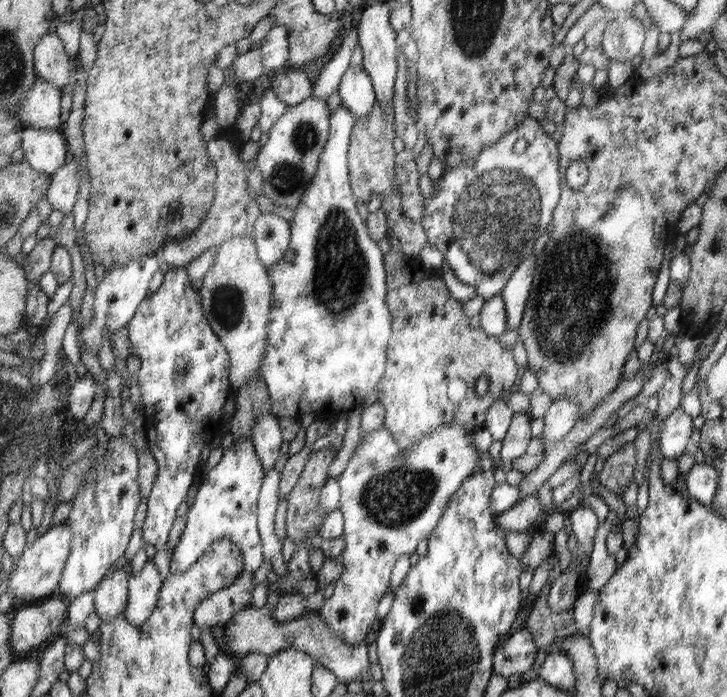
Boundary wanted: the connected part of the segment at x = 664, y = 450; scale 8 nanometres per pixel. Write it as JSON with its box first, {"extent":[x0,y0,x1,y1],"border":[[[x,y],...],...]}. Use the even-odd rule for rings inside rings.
{"extent":[659,407,692,458],"border":[[[678,407],[662,422],[660,428],[659,444],[663,458],[680,458],[686,452],[686,444],[692,428],[692,415]]]}

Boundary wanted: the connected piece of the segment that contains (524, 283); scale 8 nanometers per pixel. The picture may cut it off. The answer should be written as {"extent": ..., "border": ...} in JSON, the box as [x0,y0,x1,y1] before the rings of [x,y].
{"extent":[501,256,534,331],"border":[[[530,256],[518,266],[518,270],[502,289],[501,296],[506,310],[507,331],[520,327],[526,301],[528,301],[528,295],[530,295],[530,289],[532,289],[533,273],[534,256]]]}

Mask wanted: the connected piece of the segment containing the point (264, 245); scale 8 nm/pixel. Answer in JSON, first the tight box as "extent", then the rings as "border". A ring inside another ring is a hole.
{"extent":[253,212,292,270],"border":[[[272,212],[261,214],[253,233],[257,255],[268,270],[277,266],[289,250],[292,242],[292,228],[288,220]]]}

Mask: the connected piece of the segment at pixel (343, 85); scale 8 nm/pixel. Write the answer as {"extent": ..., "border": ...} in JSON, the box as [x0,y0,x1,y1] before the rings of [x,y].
{"extent":[337,65,377,118],"border":[[[350,65],[337,90],[341,104],[352,111],[355,118],[366,117],[377,101],[370,75],[362,66]]]}

